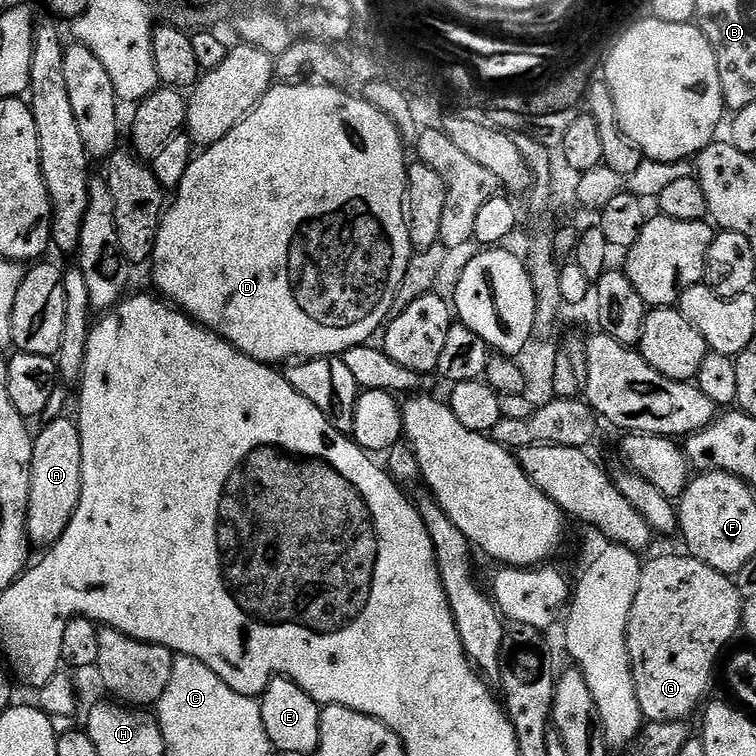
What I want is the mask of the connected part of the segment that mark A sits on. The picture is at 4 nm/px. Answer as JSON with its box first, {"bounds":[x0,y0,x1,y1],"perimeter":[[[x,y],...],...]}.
{"bounds":[28,418,82,546],"perimeter":[[[57,418],[43,425],[45,428],[35,433],[32,441],[32,481],[30,482],[30,498],[28,499],[28,538],[33,545],[51,546],[62,538],[74,510],[78,506],[78,498],[82,494],[82,438],[77,421]]]}

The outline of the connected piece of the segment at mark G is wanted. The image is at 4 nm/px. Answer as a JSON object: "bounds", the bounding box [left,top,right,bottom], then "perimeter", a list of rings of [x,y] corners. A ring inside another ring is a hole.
{"bounds":[628,554,741,724],"perimeter":[[[687,554],[656,556],[643,561],[638,594],[634,594],[634,606],[628,619],[628,653],[634,674],[634,694],[638,694],[638,706],[645,721],[653,724],[684,722],[696,707],[701,707],[700,699],[712,684],[712,671],[720,651],[741,631],[741,614],[740,591],[729,573],[714,570]]]}

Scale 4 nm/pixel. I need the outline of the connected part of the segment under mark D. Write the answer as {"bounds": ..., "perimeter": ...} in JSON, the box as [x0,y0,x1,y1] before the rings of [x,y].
{"bounds":[150,82,414,366],"perimeter":[[[323,82],[273,83],[254,110],[250,110],[248,117],[238,122],[238,126],[234,126],[234,130],[230,130],[222,142],[214,142],[192,159],[180,187],[175,189],[173,196],[176,197],[172,205],[170,200],[160,218],[160,229],[150,261],[152,280],[157,288],[155,291],[196,323],[216,332],[239,352],[263,364],[276,366],[279,360],[288,362],[293,358],[340,356],[352,347],[367,345],[372,340],[371,336],[376,331],[377,335],[389,319],[402,274],[406,274],[408,259],[414,251],[408,233],[406,211],[409,161],[404,160],[404,140],[387,114],[376,109],[360,94],[351,96],[342,89]]]}

